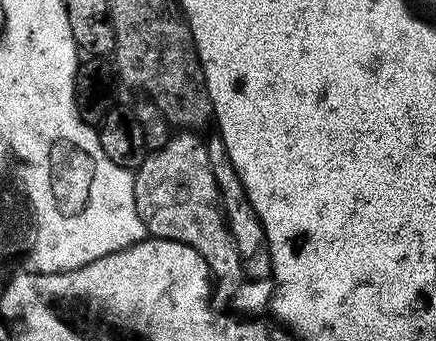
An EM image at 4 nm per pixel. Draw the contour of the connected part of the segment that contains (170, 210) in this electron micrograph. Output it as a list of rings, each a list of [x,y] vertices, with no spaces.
[[[191,130],[176,131],[163,149],[147,155],[143,164],[134,169],[137,214],[143,219],[148,237],[179,240],[185,246],[193,246],[193,250],[197,250],[207,263],[218,287],[220,284],[227,291],[230,307],[240,317],[262,317],[259,315],[269,308],[266,285],[252,280],[243,268],[241,254],[237,254],[237,246],[227,229],[224,209],[218,208],[221,204],[219,184],[213,178],[207,144],[195,136],[198,135]]]

